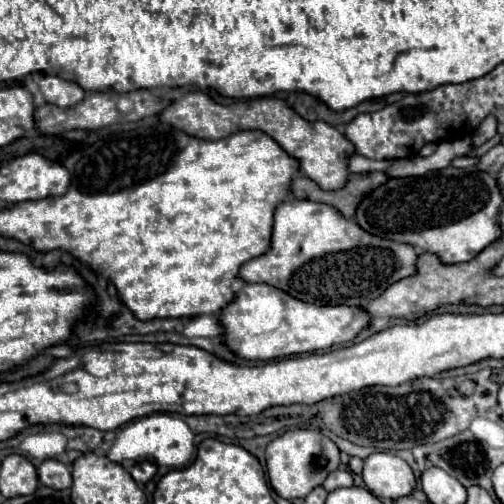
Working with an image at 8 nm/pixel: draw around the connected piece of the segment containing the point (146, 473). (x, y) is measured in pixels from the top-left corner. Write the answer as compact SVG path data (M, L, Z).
M143 460L143 462L137 462L131 470L131 476L137 480L137 482L149 482L157 472L157 464L155 462L149 462L149 460Z

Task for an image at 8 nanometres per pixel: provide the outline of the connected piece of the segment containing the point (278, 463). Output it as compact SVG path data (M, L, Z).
M289 430L277 436L265 450L267 474L271 488L287 500L305 498L313 488L321 486L325 478L341 464L339 448L319 430Z

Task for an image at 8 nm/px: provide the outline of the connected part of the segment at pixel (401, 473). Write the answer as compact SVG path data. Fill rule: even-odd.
M375 452L363 464L363 482L377 498L397 500L415 488L415 476L409 464L389 452Z

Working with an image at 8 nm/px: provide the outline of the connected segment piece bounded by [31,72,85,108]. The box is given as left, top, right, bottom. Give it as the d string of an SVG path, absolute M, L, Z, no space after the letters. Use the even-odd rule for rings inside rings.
M35 72L31 74L31 78L39 86L43 98L59 108L69 108L71 104L77 104L85 96L85 90L81 86L77 86L75 82L67 82L59 76L47 76L43 72Z

